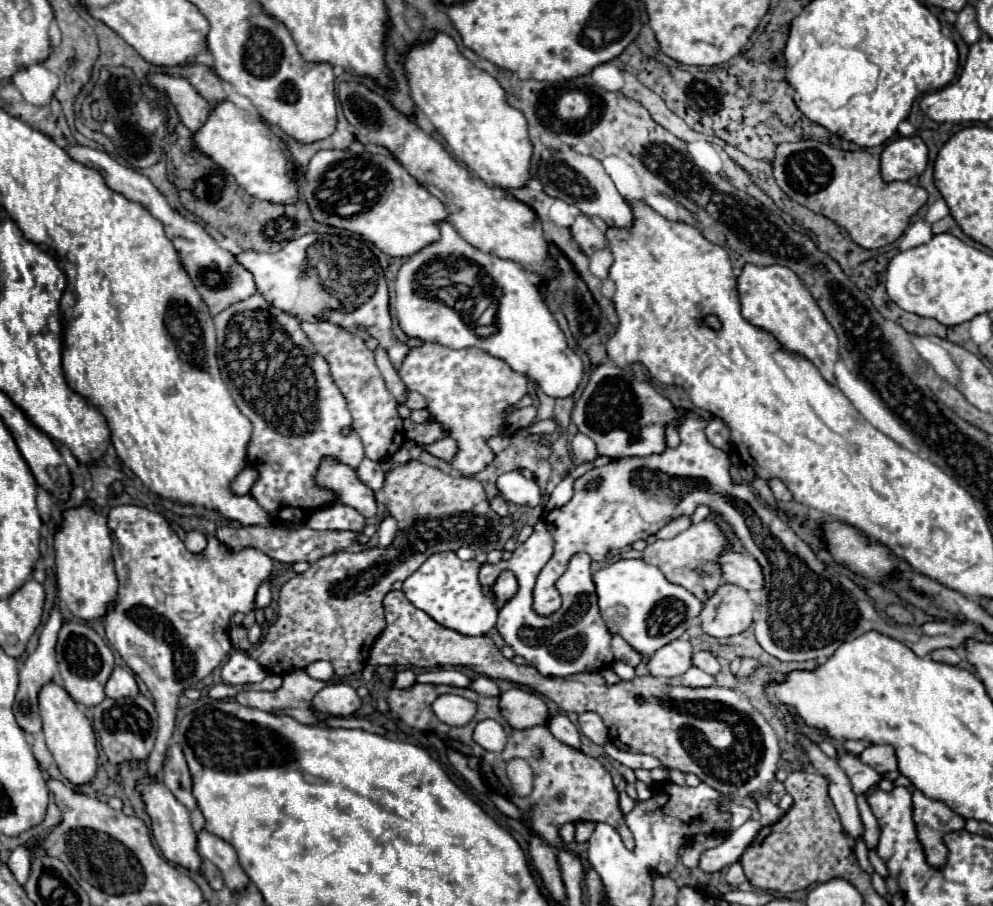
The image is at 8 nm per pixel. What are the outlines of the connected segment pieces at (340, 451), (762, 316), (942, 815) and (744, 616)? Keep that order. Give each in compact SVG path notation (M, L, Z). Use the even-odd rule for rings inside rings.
M252 295L246 301L230 305L214 317L218 337L218 363L222 377L238 405L252 421L254 433L248 445L248 463L258 469L260 479L250 495L270 515L272 521L296 521L300 515L336 503L330 489L316 485L316 471L324 457L332 457L352 469L364 459L364 447L358 433L352 429L352 417L346 401L330 377L328 363L320 357L300 329L300 321L272 305L262 295Z
M746 263L742 267L742 273L738 275L738 297L746 321L770 331L788 351L800 353L810 359L818 367L822 377L834 383L834 363L838 361L838 337L814 297L796 277L796 273L780 265L758 267Z
M914 791L914 823L924 847L926 863L934 869L942 869L948 859L944 835L964 829L964 817L956 815L944 803L926 797L922 791Z
M720 585L700 611L700 627L712 637L738 635L750 627L754 617L754 601L746 589L738 585Z

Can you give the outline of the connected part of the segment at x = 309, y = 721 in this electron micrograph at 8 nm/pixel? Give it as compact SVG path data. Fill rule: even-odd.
M294 669L284 675L284 683L276 691L248 691L238 693L234 699L242 705L256 707L276 715L288 715L304 725L318 725L318 717L312 709L312 697L326 683L308 677L304 669Z

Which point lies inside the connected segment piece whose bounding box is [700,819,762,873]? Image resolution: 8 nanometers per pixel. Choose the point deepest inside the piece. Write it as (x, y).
(714, 860)

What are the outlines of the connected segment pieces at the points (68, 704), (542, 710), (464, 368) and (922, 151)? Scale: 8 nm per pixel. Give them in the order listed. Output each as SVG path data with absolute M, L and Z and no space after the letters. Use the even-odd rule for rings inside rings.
M48 681L46 685L40 687L38 693L38 707L40 707L40 717L44 721L44 737L46 737L46 745L56 761L56 765L60 767L62 775L74 783L74 785L82 785L88 783L98 767L98 749L96 749L96 735L92 731L90 721L86 719L86 715L78 709L78 705L74 703L74 699L68 695L68 691L60 685L56 685L54 681Z
M510 689L504 695L500 695L500 709L502 707L504 707L504 719L508 721L508 725L512 725L512 729L530 729L532 725L546 725L550 717L546 703L536 693L524 689Z
M424 343L408 353L400 377L410 391L418 391L426 399L428 411L458 443L458 453L450 465L466 477L476 475L494 459L486 439L498 435L502 421L508 417L506 407L526 395L526 377L522 373L512 371L502 359L476 347L454 351L438 343Z
M898 137L890 141L880 157L884 181L908 181L922 175L928 165L928 147L918 137Z

